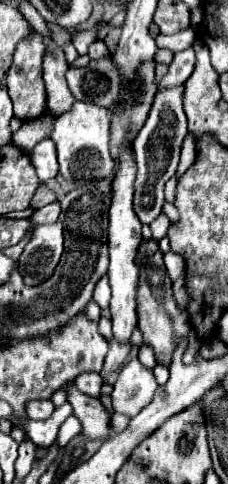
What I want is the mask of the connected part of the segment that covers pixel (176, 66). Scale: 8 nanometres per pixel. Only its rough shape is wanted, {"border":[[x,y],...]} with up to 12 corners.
{"border":[[192,46],[176,52],[168,74],[158,86],[184,84],[196,56]]}

